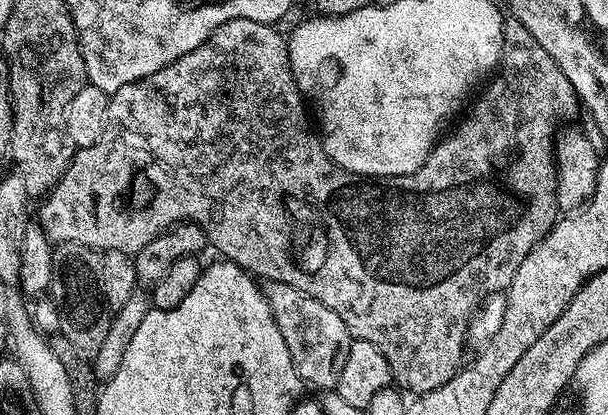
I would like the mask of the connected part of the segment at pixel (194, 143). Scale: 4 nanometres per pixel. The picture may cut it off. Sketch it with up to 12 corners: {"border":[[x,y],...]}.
{"border":[[509,16],[413,174],[327,156],[276,25],[109,95],[53,244],[193,222],[416,396],[557,222],[577,93]]}

